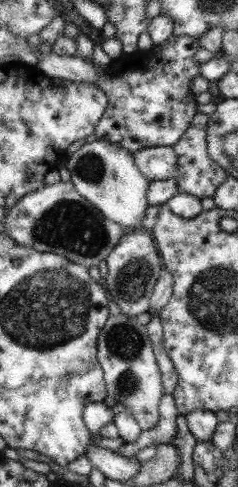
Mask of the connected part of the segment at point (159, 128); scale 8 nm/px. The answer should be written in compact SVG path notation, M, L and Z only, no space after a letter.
M171 35L167 41L159 45L159 55L152 55L151 49L137 50L134 55L124 54L119 59L111 60L106 68L100 68L90 59L85 59L96 69L95 85L107 96L105 111L93 130L95 139L115 144L131 154L149 147L175 146L183 132L187 131L191 118L201 109L188 86L188 81L198 75L200 63L191 59L198 48L198 39L186 35Z

